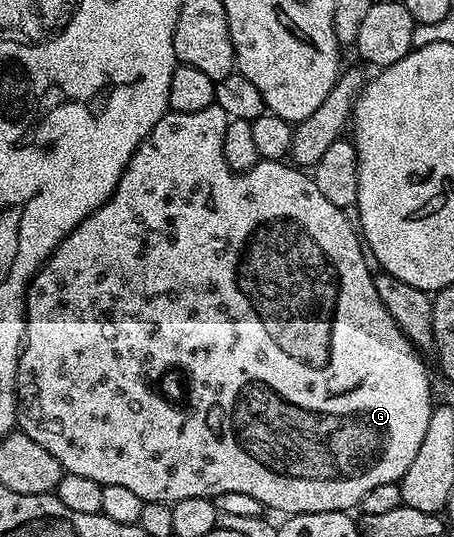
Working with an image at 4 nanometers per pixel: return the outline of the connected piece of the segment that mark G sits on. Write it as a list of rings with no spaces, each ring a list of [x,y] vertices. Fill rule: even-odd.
[[[214,103],[214,104],[213,104],[213,105],[212,105],[212,106],[208,106],[208,107],[207,107],[207,108],[205,108],[205,109],[204,109],[204,110],[196,110],[196,111],[195,111],[195,112],[194,112],[194,113],[192,113],[192,114],[180,114],[180,113],[179,113],[179,112],[171,112],[171,111],[169,111],[169,110],[168,110],[168,111],[167,111],[167,112],[166,112],[166,113],[165,113],[165,114],[164,114],[164,115],[163,115],[163,116],[162,116],[162,117],[161,117],[161,118],[160,118],[160,122],[156,122],[156,123],[155,123],[155,124],[152,124],[152,125],[150,125],[150,130],[149,130],[149,132],[147,132],[147,133],[145,133],[145,135],[143,135],[143,137],[142,137],[142,141],[141,141],[141,142],[140,142],[140,146],[139,146],[139,147],[138,147],[138,148],[136,148],[136,149],[135,149],[135,150],[134,150],[134,152],[133,152],[133,154],[131,154],[131,155],[130,155],[130,157],[129,157],[129,159],[130,159],[130,160],[129,160],[129,162],[128,162],[128,166],[127,166],[127,167],[126,167],[126,169],[125,169],[125,170],[124,170],[124,174],[123,174],[123,175],[122,175],[122,176],[121,176],[121,178],[120,178],[120,182],[119,182],[119,183],[118,183],[118,188],[117,188],[117,190],[116,190],[116,191],[115,191],[115,192],[111,192],[111,194],[110,194],[110,197],[109,197],[109,198],[108,198],[108,202],[104,202],[104,203],[103,203],[103,204],[101,204],[101,206],[100,206],[100,207],[99,207],[99,208],[97,208],[97,209],[96,209],[96,210],[95,210],[95,212],[93,212],[93,213],[92,213],[92,214],[91,214],[91,215],[90,215],[90,216],[89,216],[89,217],[88,217],[88,219],[87,219],[87,220],[85,220],[85,221],[84,221],[84,222],[80,222],[80,223],[79,223],[79,224],[77,224],[77,225],[76,225],[76,227],[75,227],[75,228],[74,228],[74,229],[72,229],[72,230],[71,230],[71,232],[69,232],[69,234],[68,234],[68,235],[66,235],[66,236],[65,236],[65,237],[64,237],[64,239],[63,239],[63,240],[62,240],[62,241],[61,241],[61,242],[60,242],[60,246],[59,246],[59,247],[58,247],[58,248],[57,248],[57,249],[56,249],[56,251],[55,251],[55,252],[53,252],[53,253],[52,253],[52,254],[51,254],[51,255],[50,255],[50,257],[48,257],[48,258],[47,258],[47,260],[46,260],[46,261],[44,261],[44,263],[43,263],[43,264],[42,264],[42,266],[41,266],[41,268],[39,268],[39,269],[38,269],[38,272],[37,272],[37,274],[35,274],[35,276],[34,276],[34,278],[33,278],[33,280],[31,280],[31,282],[30,282],[30,287],[29,287],[29,288],[27,288],[27,290],[26,290],[26,338],[25,338],[25,341],[24,341],[24,343],[23,343],[23,345],[22,345],[22,355],[21,355],[21,356],[19,356],[19,358],[18,358],[18,387],[17,387],[17,389],[16,389],[16,424],[17,424],[17,427],[18,427],[18,428],[19,428],[19,429],[20,429],[20,431],[22,431],[22,432],[23,432],[23,433],[24,433],[24,434],[28,434],[28,438],[32,438],[32,442],[37,442],[37,443],[38,443],[38,444],[39,444],[39,445],[40,445],[40,446],[44,446],[44,450],[48,450],[48,454],[52,454],[52,458],[56,458],[56,462],[60,462],[60,466],[61,466],[61,467],[62,467],[62,470],[63,470],[63,473],[67,473],[67,472],[71,472],[71,473],[72,473],[72,474],[80,474],[80,475],[82,475],[82,477],[84,477],[84,478],[92,478],[92,482],[100,482],[100,483],[101,483],[101,484],[103,484],[103,485],[104,485],[104,484],[107,484],[107,485],[108,485],[108,486],[124,486],[124,487],[125,487],[125,488],[127,488],[127,489],[128,489],[128,490],[133,490],[133,491],[134,491],[134,493],[136,493],[136,494],[137,494],[137,496],[139,496],[139,498],[140,498],[140,499],[142,499],[142,500],[143,500],[143,501],[144,501],[144,502],[145,502],[145,503],[162,503],[162,504],[166,504],[166,505],[169,505],[169,506],[173,506],[173,505],[174,505],[174,504],[176,504],[176,503],[178,503],[178,502],[180,502],[180,501],[181,501],[181,500],[182,500],[182,499],[186,499],[186,498],[202,498],[202,499],[204,499],[204,498],[206,498],[206,497],[209,497],[209,498],[213,498],[213,497],[216,497],[216,496],[219,496],[219,495],[220,495],[220,494],[249,494],[249,496],[251,496],[251,498],[256,498],[256,502],[260,502],[260,503],[261,503],[261,504],[262,504],[262,507],[263,507],[263,509],[266,509],[266,510],[270,510],[270,508],[275,508],[275,510],[276,510],[276,511],[278,511],[278,512],[284,512],[284,513],[282,513],[282,514],[293,514],[293,513],[297,513],[297,512],[312,512],[312,511],[340,511],[340,512],[345,512],[345,511],[347,511],[347,510],[353,510],[353,509],[352,509],[352,508],[354,508],[354,509],[357,509],[357,508],[358,508],[358,507],[359,507],[359,505],[361,505],[361,502],[362,502],[362,499],[363,499],[363,498],[364,498],[364,494],[368,494],[368,490],[372,490],[372,489],[373,489],[373,488],[375,488],[375,487],[376,487],[376,486],[384,486],[384,485],[385,485],[385,484],[396,484],[396,483],[399,483],[399,481],[401,481],[401,479],[402,479],[402,476],[403,476],[403,474],[405,474],[405,473],[406,473],[406,471],[407,471],[407,470],[408,470],[408,466],[412,466],[412,458],[416,458],[416,450],[420,450],[420,442],[424,442],[424,433],[425,433],[425,432],[426,432],[426,431],[427,431],[427,430],[428,430],[428,418],[429,418],[429,417],[430,417],[430,409],[431,409],[431,407],[432,407],[432,401],[430,401],[430,376],[429,376],[429,374],[428,374],[428,373],[426,373],[426,364],[425,364],[425,362],[424,362],[424,361],[422,361],[422,356],[421,356],[421,354],[420,354],[420,353],[418,353],[418,352],[417,352],[417,350],[416,350],[416,349],[414,349],[414,344],[413,344],[413,342],[412,342],[412,341],[410,341],[410,340],[413,340],[413,339],[411,339],[411,337],[410,337],[410,336],[409,336],[409,335],[408,335],[408,334],[407,334],[407,333],[406,333],[406,332],[405,332],[405,331],[404,331],[404,330],[400,330],[400,326],[396,326],[396,322],[395,322],[395,321],[394,321],[394,319],[393,319],[393,318],[392,318],[392,314],[388,314],[388,310],[384,310],[384,302],[380,302],[380,294],[376,294],[376,286],[375,286],[375,285],[374,285],[374,272],[373,272],[373,271],[372,271],[372,268],[371,268],[371,265],[370,265],[370,264],[369,264],[369,263],[368,263],[368,256],[367,256],[367,253],[366,253],[366,252],[365,252],[365,251],[364,251],[364,244],[363,244],[363,241],[362,241],[362,240],[361,240],[361,239],[360,239],[360,232],[359,232],[359,229],[358,229],[358,228],[357,228],[357,227],[355,227],[355,225],[354,225],[354,224],[353,224],[353,223],[352,223],[352,220],[351,220],[351,217],[350,217],[350,220],[349,220],[349,218],[348,218],[348,217],[346,217],[346,215],[347,215],[347,213],[346,213],[346,212],[345,212],[345,211],[343,211],[343,209],[340,209],[340,208],[337,208],[337,207],[336,207],[336,206],[334,206],[334,205],[333,205],[333,204],[332,204],[332,203],[331,203],[331,202],[328,202],[328,199],[326,199],[326,198],[324,198],[324,195],[323,195],[323,194],[320,194],[320,191],[319,191],[319,187],[317,187],[317,186],[316,186],[316,182],[315,182],[315,181],[314,181],[314,178],[313,178],[313,175],[310,175],[310,174],[307,174],[307,173],[306,173],[306,172],[305,172],[305,171],[303,171],[303,169],[301,169],[301,168],[299,168],[299,167],[297,167],[297,166],[295,166],[295,165],[294,165],[294,164],[293,164],[293,163],[290,163],[290,162],[283,162],[283,161],[280,161],[280,160],[264,160],[264,159],[261,159],[261,160],[259,160],[259,161],[258,161],[258,164],[257,164],[257,165],[256,165],[256,166],[252,166],[252,170],[248,170],[248,171],[247,171],[247,172],[234,172],[234,171],[232,171],[232,170],[231,170],[231,169],[230,169],[230,167],[229,167],[229,166],[228,166],[228,162],[224,162],[224,130],[225,130],[225,129],[226,129],[226,125],[227,125],[227,123],[228,123],[228,117],[227,117],[227,115],[226,115],[226,112],[225,112],[225,111],[224,111],[224,110],[220,110],[220,106],[219,106],[219,105],[218,105],[218,104],[215,104],[215,103]]]

